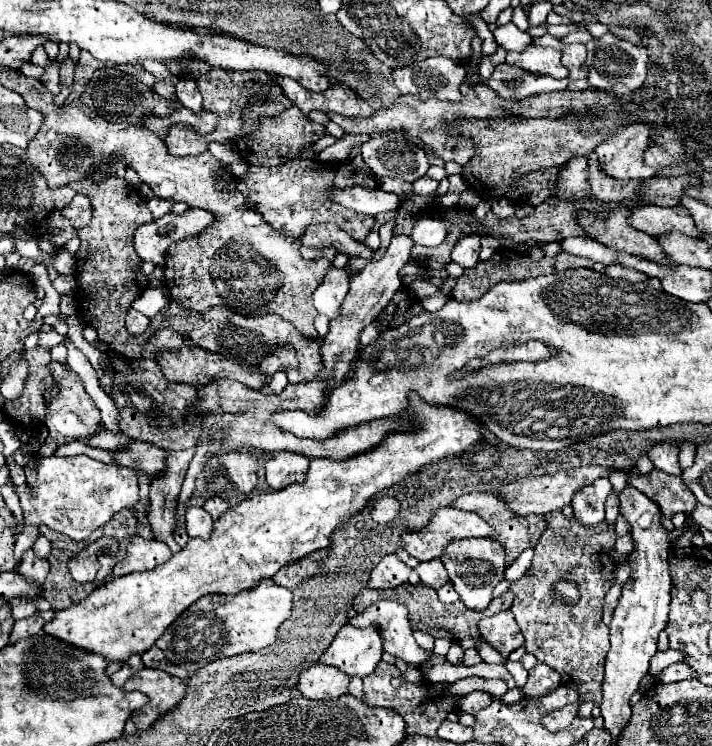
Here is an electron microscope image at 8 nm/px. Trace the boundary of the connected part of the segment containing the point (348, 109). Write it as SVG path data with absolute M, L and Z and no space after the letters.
M269 74L269 78L281 86L283 94L295 106L299 106L303 114L307 114L309 110L323 110L325 114L337 112L343 116L371 116L373 114L373 108L369 106L369 102L343 84L335 84L327 92L311 92L303 88L301 84L295 84L295 80L291 78L281 78L273 74Z

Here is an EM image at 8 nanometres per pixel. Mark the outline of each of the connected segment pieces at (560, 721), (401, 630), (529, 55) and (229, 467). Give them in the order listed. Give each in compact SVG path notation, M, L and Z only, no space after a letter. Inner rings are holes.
M579 704L565 706L565 708L561 708L561 710L553 711L549 716L543 718L543 724L545 724L549 730L563 730L563 728L567 728L567 726L573 722L577 708L579 708Z
M379 600L377 604L371 604L365 612L357 614L355 618L349 618L347 624L355 628L375 626L381 634L385 652L395 658L401 658L407 664L419 666L429 660L429 656L415 644L413 630L409 628L409 622L405 622L405 610L407 606L399 602Z
M531 44L523 52L507 52L505 62L535 74L549 74L557 80L567 76L567 70L561 66L561 52L555 48L541 48Z
M227 452L219 456L221 468L225 468L229 480L235 484L239 498L247 498L257 486L257 468L261 462L259 452Z

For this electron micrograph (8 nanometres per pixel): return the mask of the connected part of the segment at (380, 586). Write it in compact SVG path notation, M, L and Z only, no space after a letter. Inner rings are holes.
M385 556L373 570L367 580L367 588L371 590L385 590L385 588L395 588L403 582L407 582L411 574L411 568L399 562L395 556Z

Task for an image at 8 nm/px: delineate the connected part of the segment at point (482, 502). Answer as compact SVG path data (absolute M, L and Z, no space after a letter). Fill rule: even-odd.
M471 492L471 494L463 494L451 506L453 508L459 508L459 510L475 512L483 520L487 520L487 524L491 524L491 528L495 528L495 536L491 536L491 538L493 540L499 540L503 544L505 554L507 554L507 566L511 566L515 562L515 558L523 550L535 548L535 544L539 542L539 536L547 528L547 522L545 522L543 516L535 516L535 514L531 514L531 516L515 516L515 514L511 514L511 510L507 510L507 504L503 504L503 500L495 498L495 494L491 494L491 492Z

